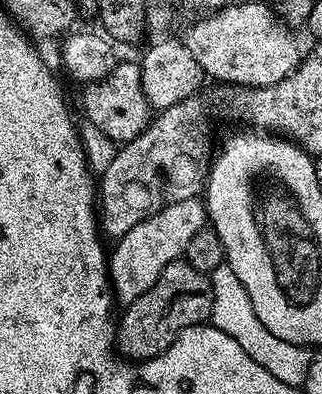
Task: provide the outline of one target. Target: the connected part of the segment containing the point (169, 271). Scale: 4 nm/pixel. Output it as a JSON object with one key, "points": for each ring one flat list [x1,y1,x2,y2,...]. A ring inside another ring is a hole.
{"points":[[179,260,168,264,164,272,160,272,160,280,125,307,120,314,116,326,116,338,120,350,127,359,145,360,155,358,170,349,180,331,189,326,201,326,210,317,210,309,214,303,214,293,207,275,200,273,192,264],[126,353,126,354,124,354]]}

